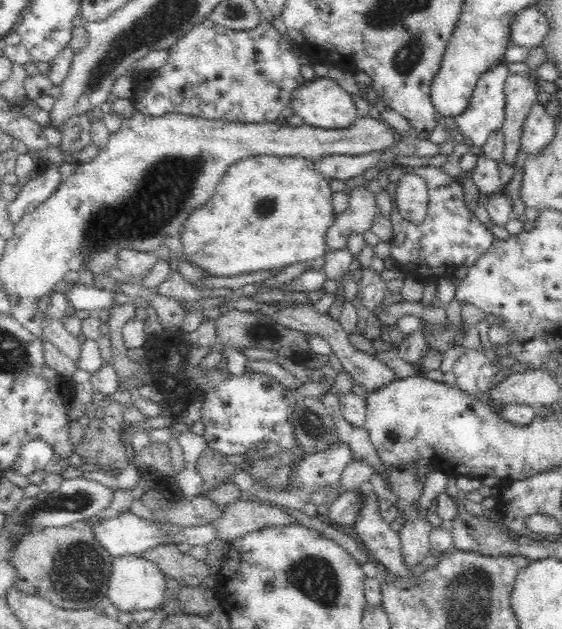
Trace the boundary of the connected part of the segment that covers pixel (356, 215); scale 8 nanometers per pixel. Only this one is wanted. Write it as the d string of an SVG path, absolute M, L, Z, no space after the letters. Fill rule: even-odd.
M364 186L349 189L348 208L335 216L333 225L326 235L327 250L347 247L349 235L371 230L373 220L379 214L375 193Z

